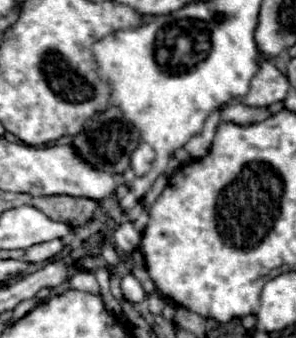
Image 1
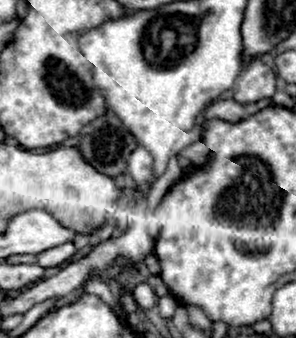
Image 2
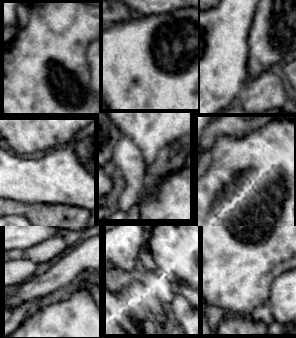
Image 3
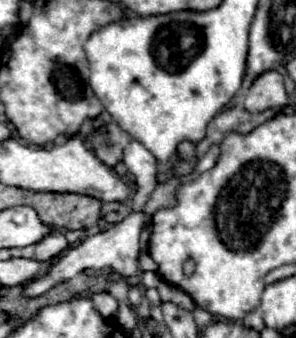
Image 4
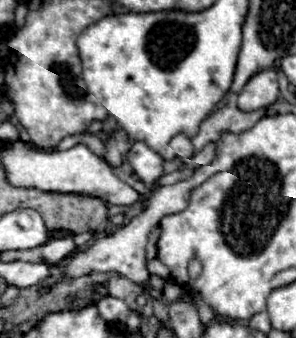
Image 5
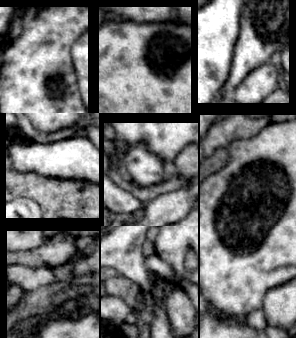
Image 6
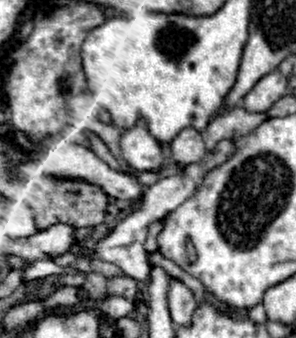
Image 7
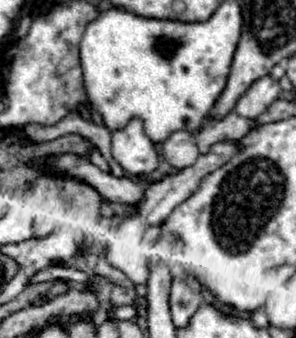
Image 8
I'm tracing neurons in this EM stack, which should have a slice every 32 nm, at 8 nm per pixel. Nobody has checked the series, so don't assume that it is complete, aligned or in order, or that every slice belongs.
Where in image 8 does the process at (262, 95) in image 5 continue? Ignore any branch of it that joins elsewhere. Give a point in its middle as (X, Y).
(264, 92)

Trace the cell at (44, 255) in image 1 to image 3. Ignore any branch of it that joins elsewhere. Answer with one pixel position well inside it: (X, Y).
(44, 252)

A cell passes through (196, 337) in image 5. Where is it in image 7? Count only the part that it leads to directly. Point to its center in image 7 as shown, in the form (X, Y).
(180, 298)

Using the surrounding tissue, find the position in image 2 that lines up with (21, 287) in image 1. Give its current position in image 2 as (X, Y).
(32, 292)

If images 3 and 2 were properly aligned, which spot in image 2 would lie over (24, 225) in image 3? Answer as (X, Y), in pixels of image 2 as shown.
(45, 220)

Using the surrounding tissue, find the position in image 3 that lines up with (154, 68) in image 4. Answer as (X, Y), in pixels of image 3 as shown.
(154, 67)

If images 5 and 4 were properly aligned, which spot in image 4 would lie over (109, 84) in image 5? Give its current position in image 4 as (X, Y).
(115, 87)

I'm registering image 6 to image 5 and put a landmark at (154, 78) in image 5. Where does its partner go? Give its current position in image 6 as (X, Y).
(153, 88)

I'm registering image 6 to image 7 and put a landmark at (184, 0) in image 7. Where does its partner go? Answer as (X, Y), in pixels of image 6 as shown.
(175, 11)

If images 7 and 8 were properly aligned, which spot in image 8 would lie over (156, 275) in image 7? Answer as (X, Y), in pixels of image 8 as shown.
(158, 281)

